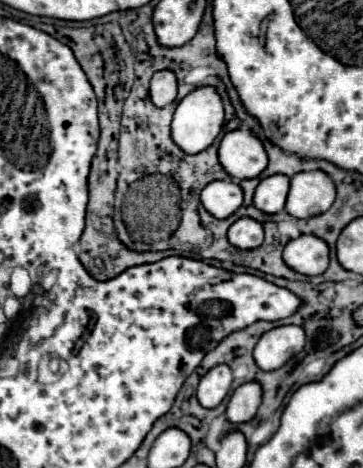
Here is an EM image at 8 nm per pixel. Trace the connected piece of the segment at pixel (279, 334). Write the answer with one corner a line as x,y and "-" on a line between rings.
300,325
274,327
260,337
254,349
254,359
262,371
272,371
300,353
304,349
304,343
306,335

